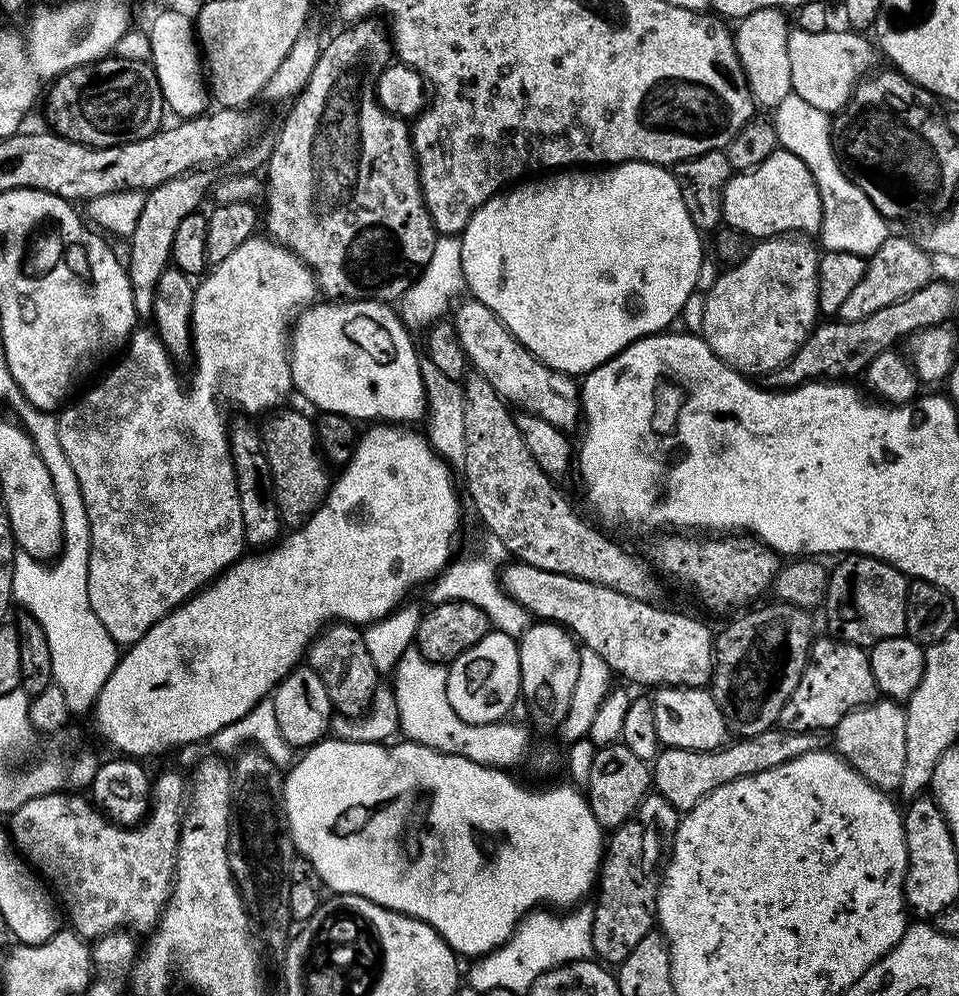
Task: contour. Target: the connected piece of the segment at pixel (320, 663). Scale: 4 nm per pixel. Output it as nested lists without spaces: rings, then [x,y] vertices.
[[[336,622],[323,635],[309,647],[306,653],[307,667],[320,675],[326,686],[326,694],[330,694],[333,709],[341,717],[359,718],[371,708],[372,699],[378,691],[376,683],[382,680],[366,648],[364,633],[357,625]]]

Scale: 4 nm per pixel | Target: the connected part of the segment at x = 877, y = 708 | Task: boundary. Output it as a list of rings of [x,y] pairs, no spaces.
[[[877,698],[871,704],[855,708],[850,714],[846,714],[836,723],[834,729],[834,748],[850,767],[858,770],[866,782],[870,782],[883,792],[892,794],[899,789],[902,782],[902,774],[906,770],[906,714],[905,705],[893,699]]]

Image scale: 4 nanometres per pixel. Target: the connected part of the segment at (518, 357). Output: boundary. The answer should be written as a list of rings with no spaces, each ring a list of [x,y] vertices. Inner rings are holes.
[[[475,298],[467,299],[457,306],[454,323],[458,330],[458,338],[462,342],[462,350],[468,355],[469,365],[475,370],[475,373],[486,378],[486,382],[490,382],[490,386],[494,386],[496,393],[503,396],[509,405],[529,412],[532,416],[546,418],[546,422],[550,422],[550,426],[561,430],[569,430],[568,428],[574,427],[575,424],[577,427],[582,420],[581,385],[577,381],[575,384],[572,381],[575,379],[569,373],[559,372],[551,368],[550,365],[543,364],[529,348],[522,346],[512,336],[511,332],[505,328],[504,323],[482,301]]]

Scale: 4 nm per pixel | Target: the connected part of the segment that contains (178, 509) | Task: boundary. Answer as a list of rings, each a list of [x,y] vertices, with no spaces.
[[[254,234],[246,242],[242,242],[242,246],[238,246],[238,250],[234,250],[234,254],[222,258],[222,262],[215,265],[195,285],[195,290],[196,297],[192,303],[192,350],[194,361],[196,360],[196,373],[192,376],[192,385],[189,386],[188,392],[184,392],[183,386],[180,385],[180,380],[176,377],[177,365],[164,349],[164,344],[159,340],[155,331],[151,327],[140,326],[133,331],[127,341],[128,353],[81,400],[73,399],[58,416],[58,438],[62,438],[62,450],[66,450],[66,458],[70,458],[70,466],[74,466],[74,475],[78,477],[78,486],[82,490],[82,502],[86,502],[86,518],[90,522],[90,542],[92,543],[92,548],[88,551],[90,606],[94,610],[94,614],[98,614],[98,622],[102,622],[102,626],[106,626],[110,638],[120,646],[130,646],[134,642],[138,642],[138,638],[142,638],[142,634],[146,634],[146,630],[150,630],[150,626],[157,624],[163,616],[174,611],[179,604],[186,603],[200,589],[208,587],[220,573],[245,555],[246,543],[242,510],[230,447],[228,447],[226,417],[224,418],[220,413],[216,399],[219,396],[225,396],[226,399],[233,400],[240,407],[241,413],[251,414],[250,412],[265,411],[264,413],[267,413],[269,410],[279,409],[283,405],[280,403],[288,395],[293,395],[292,371],[288,361],[290,325],[298,310],[303,309],[313,299],[312,295],[317,295],[318,285],[311,268],[300,257],[295,256],[290,249],[284,248],[267,235]]]

